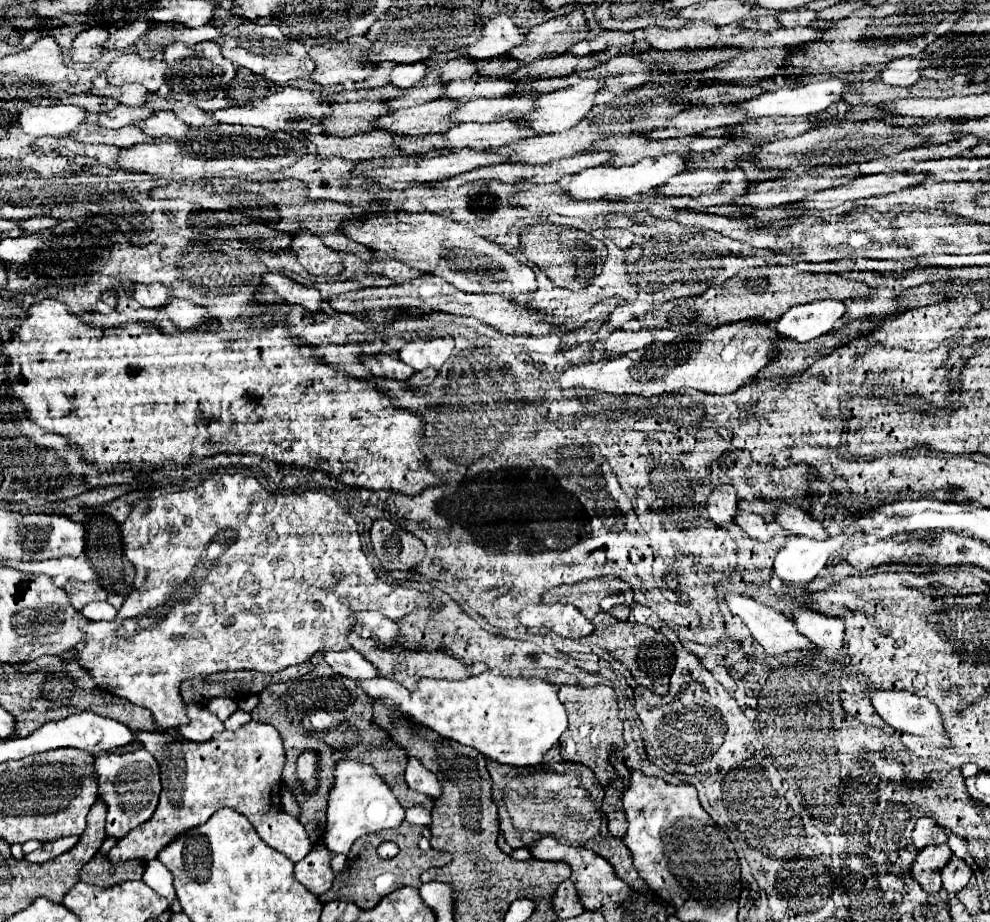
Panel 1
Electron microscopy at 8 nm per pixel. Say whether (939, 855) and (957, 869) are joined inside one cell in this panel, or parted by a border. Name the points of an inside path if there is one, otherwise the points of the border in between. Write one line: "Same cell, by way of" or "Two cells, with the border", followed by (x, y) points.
Two cells, with the border (943, 889), (941, 873), (943, 873), (943, 869), (951, 862), (953, 855)

